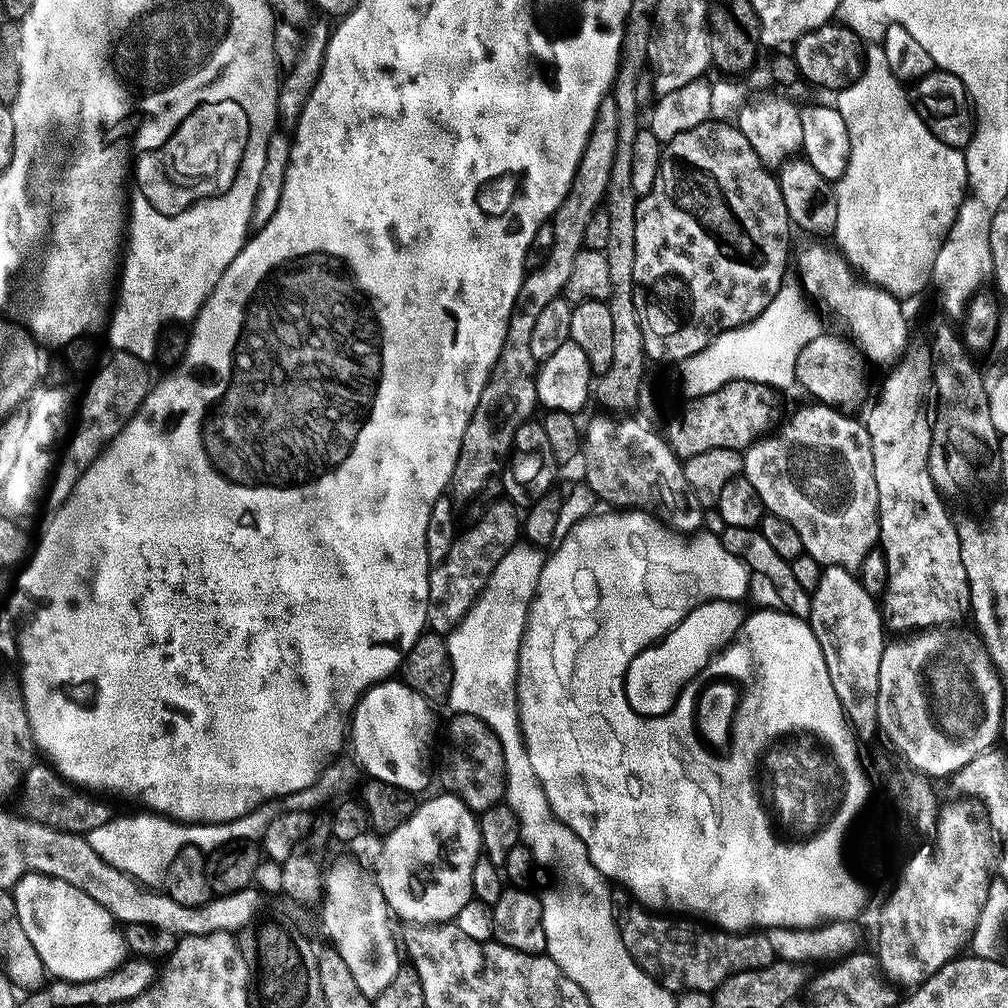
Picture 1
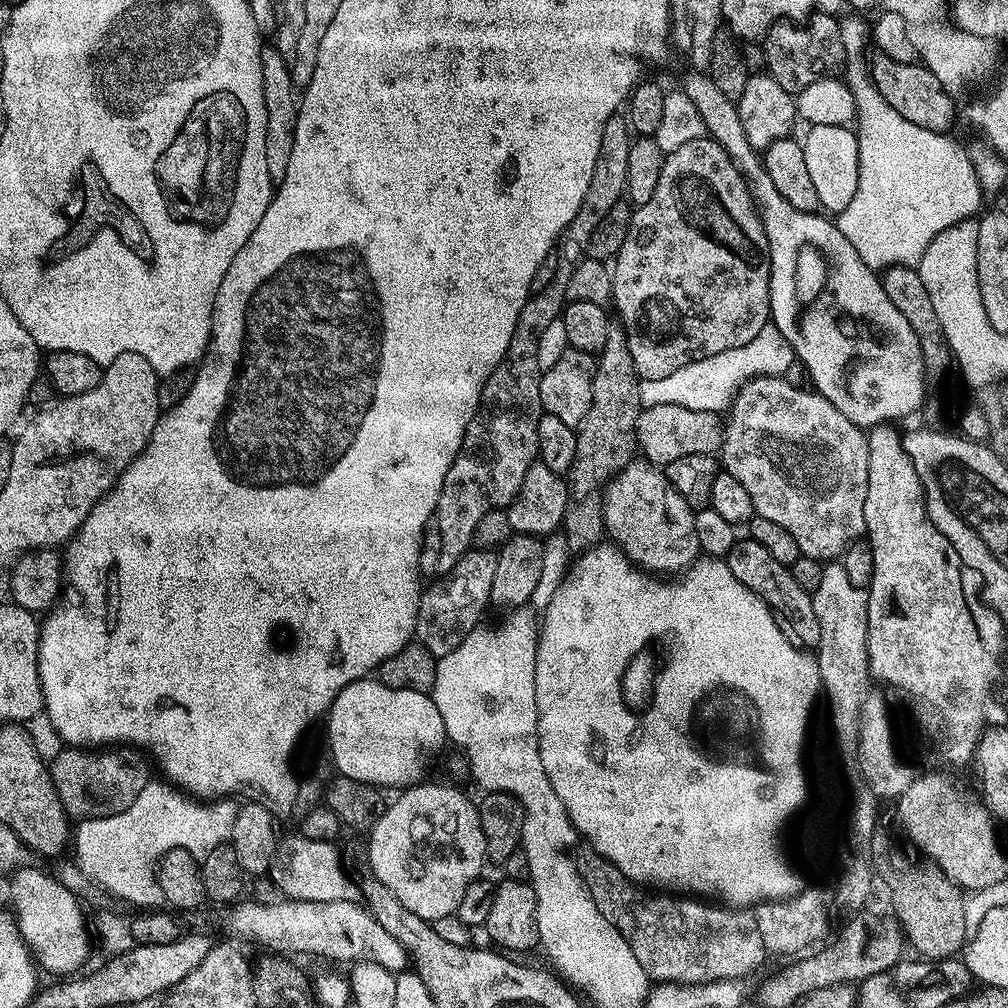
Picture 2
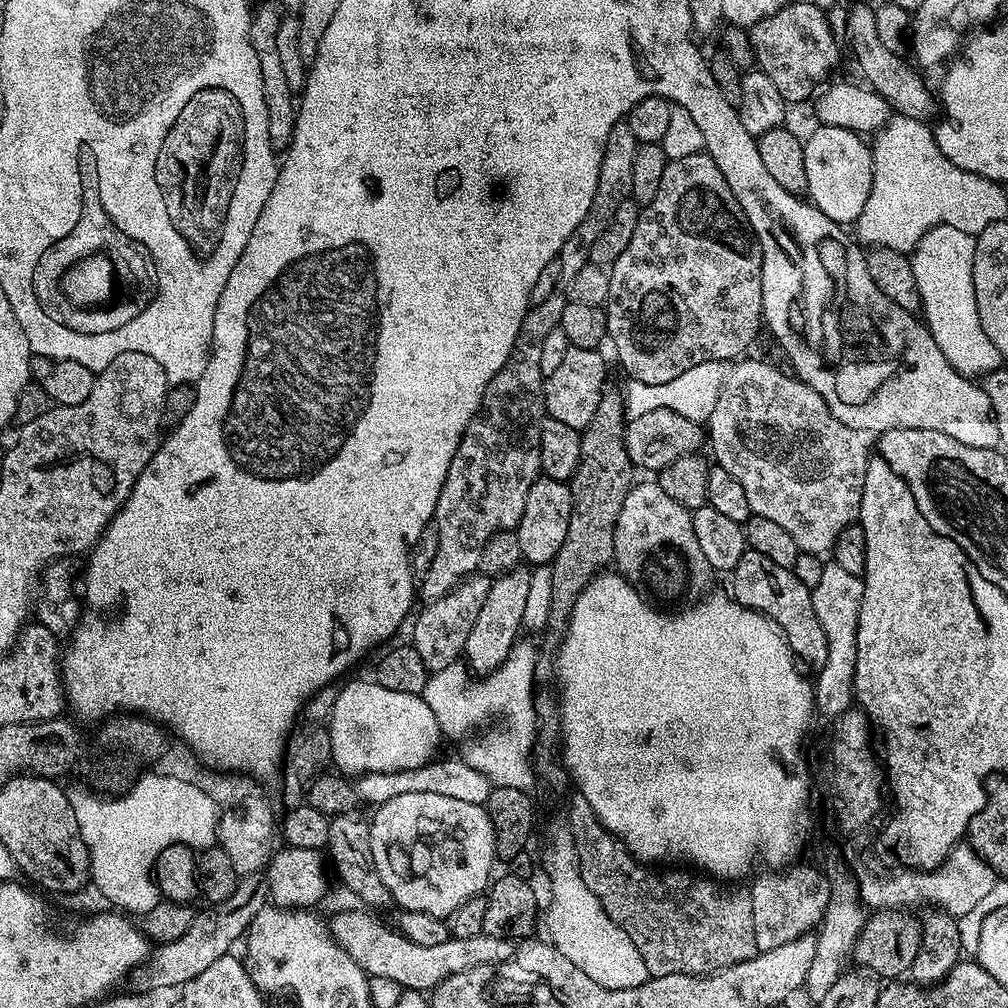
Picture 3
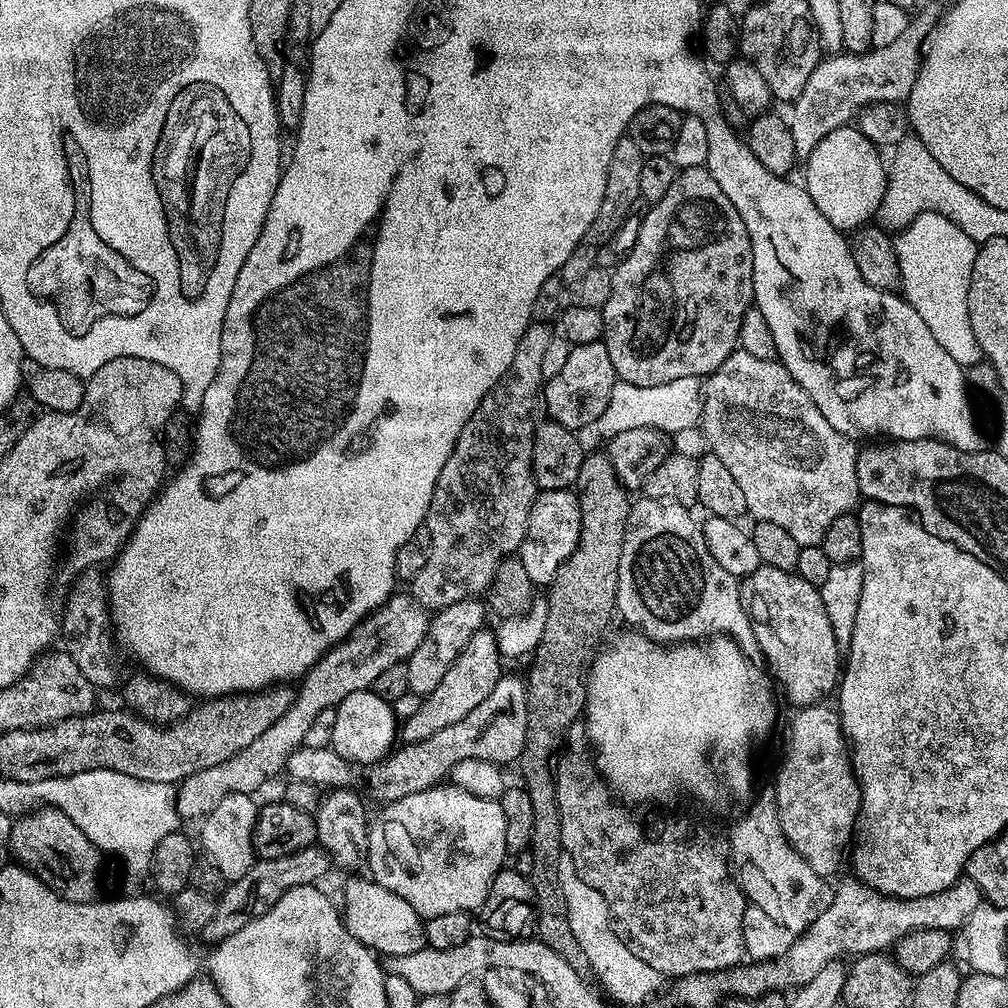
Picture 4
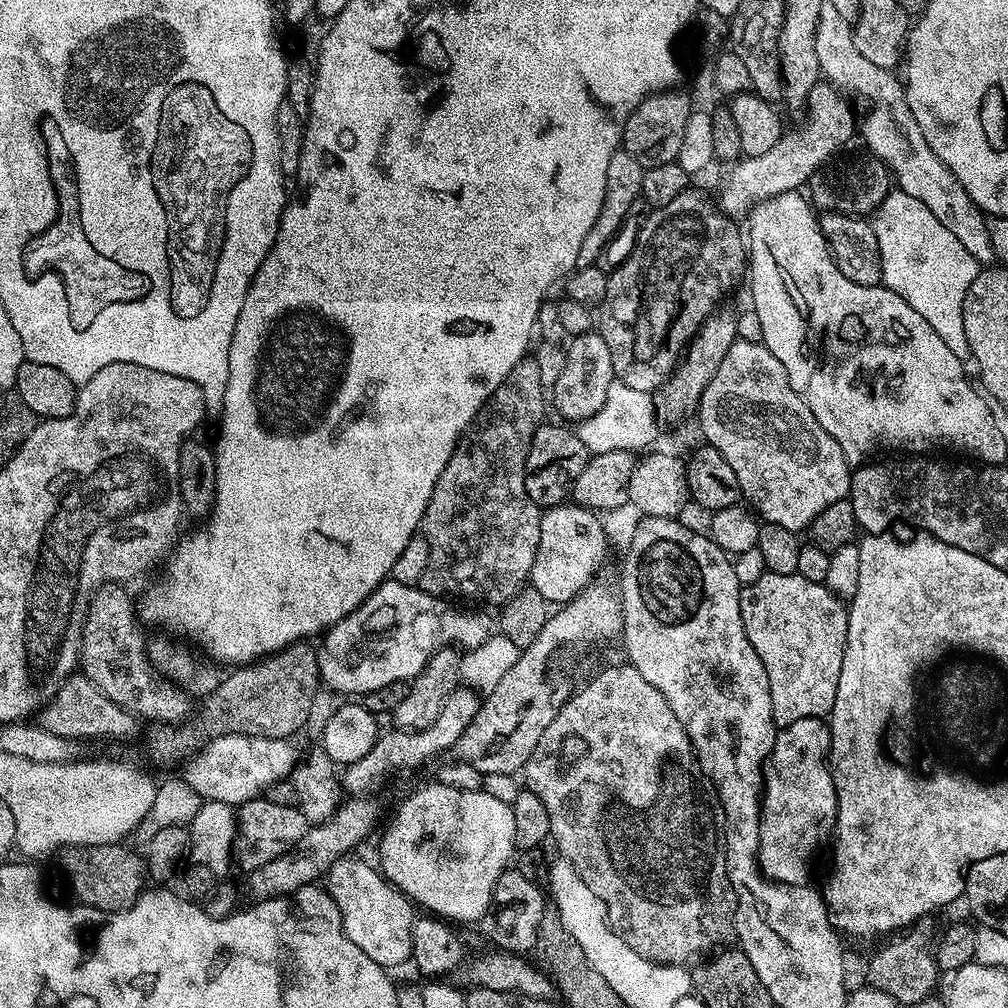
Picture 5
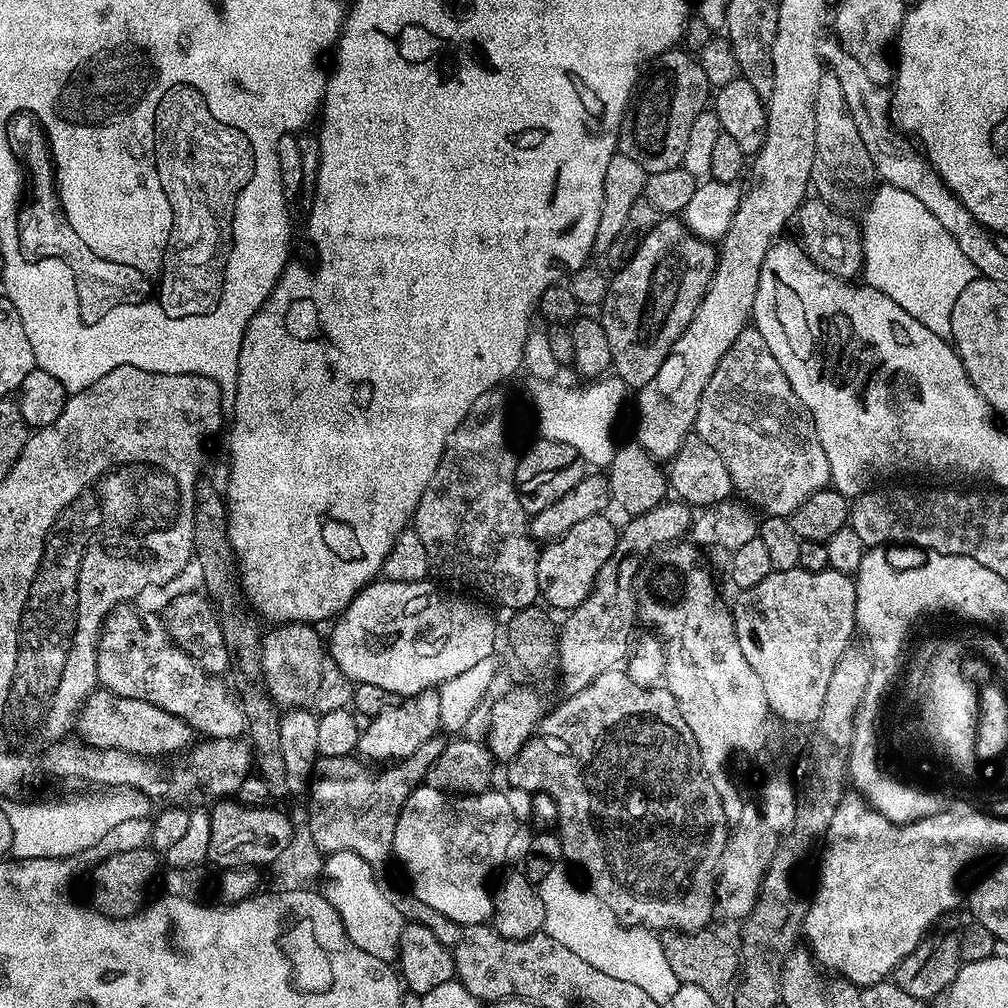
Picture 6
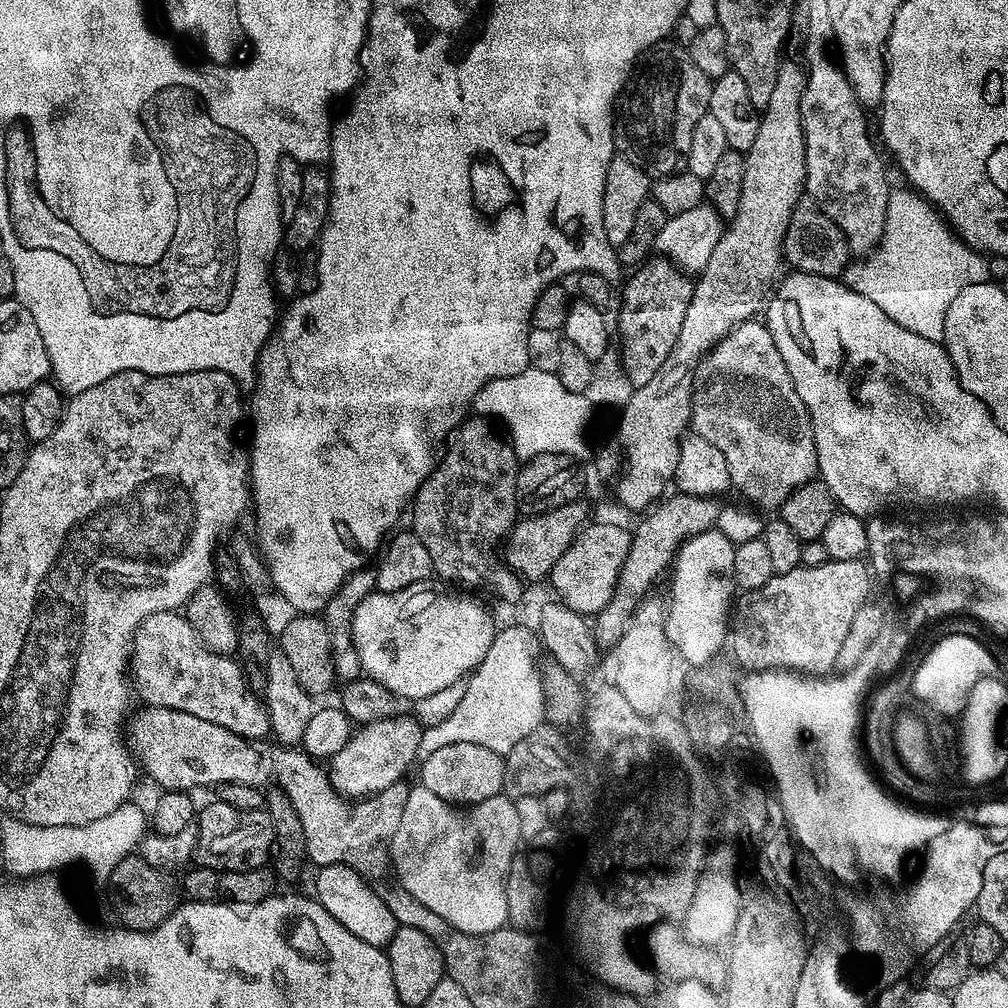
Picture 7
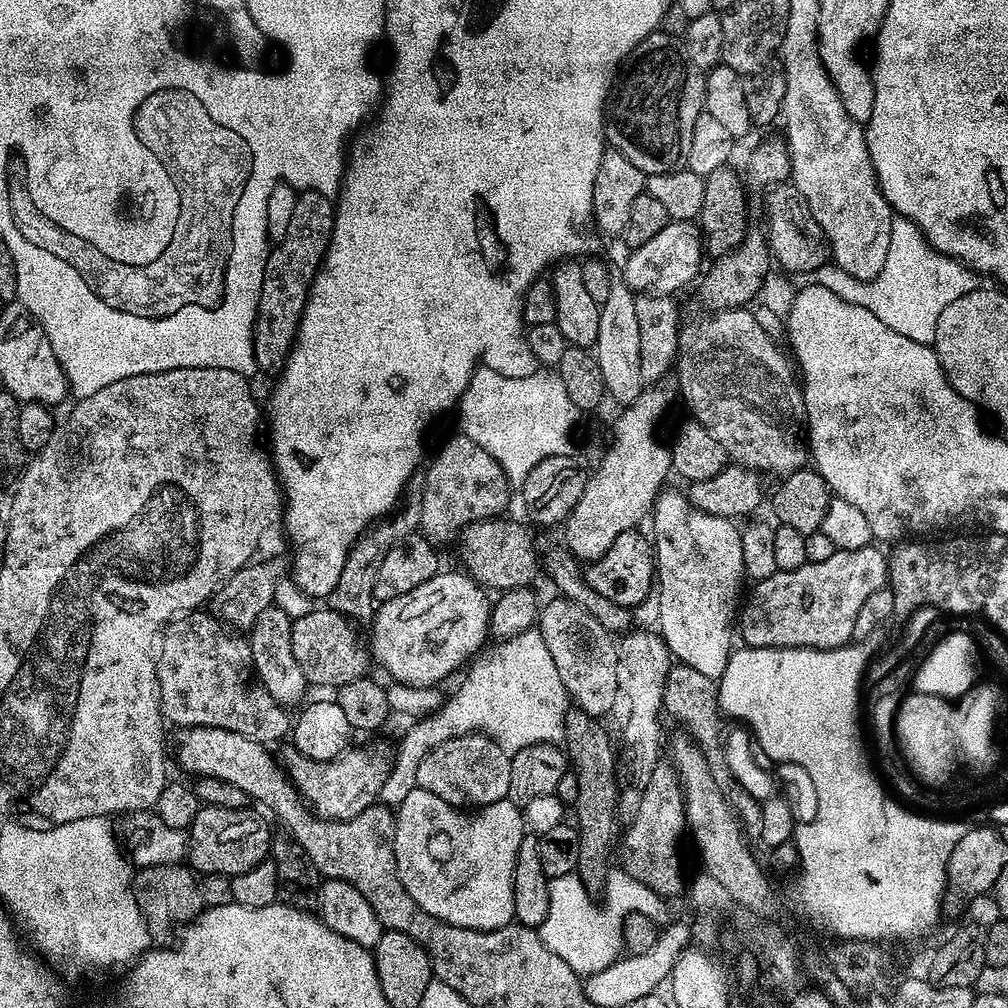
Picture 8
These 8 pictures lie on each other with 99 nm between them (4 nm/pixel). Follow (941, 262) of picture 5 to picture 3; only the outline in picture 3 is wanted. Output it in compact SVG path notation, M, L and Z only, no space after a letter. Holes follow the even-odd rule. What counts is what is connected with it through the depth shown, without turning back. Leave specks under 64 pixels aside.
M932 228L910 253L914 282L918 282L918 294L923 323L928 325L938 350L946 354L946 362L969 378L982 378L1001 367L1002 357L998 346L986 338L978 310L974 302L974 246L976 237L969 232L953 228Z

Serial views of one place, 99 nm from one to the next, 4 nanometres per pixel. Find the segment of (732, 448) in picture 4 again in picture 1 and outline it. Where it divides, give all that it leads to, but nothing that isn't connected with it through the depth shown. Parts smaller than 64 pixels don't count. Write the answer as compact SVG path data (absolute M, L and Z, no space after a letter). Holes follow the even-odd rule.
M808 402L784 425L780 432L765 434L743 449L742 475L758 490L765 509L778 518L786 518L802 537L805 553L819 564L833 568L859 569L866 554L872 552L880 538L878 482L874 482L874 450L867 423L843 416L843 411L819 402Z

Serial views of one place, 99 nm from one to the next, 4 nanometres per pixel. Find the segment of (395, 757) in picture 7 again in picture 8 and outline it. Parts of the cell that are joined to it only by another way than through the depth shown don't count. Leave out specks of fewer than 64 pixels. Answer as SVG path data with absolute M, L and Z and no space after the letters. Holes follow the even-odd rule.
M288 746L288 749L284 752L284 760L282 756L282 767L298 785L299 791L302 793L308 807L317 816L326 820L349 820L358 814L362 814L377 803L382 790L382 782L386 782L388 777L390 760L389 757L375 756L368 748L355 748L355 746L341 752L333 760L309 760L296 747Z

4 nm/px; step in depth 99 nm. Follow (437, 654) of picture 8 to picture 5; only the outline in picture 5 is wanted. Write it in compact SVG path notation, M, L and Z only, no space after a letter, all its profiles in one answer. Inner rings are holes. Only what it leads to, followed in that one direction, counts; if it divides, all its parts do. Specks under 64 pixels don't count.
M391 578L385 580L349 616L323 633L319 641L321 644L316 648L323 687L348 698L363 698L367 692L382 690L382 686L390 686L399 680L412 681L439 648L449 644L458 645L464 650L478 647L490 635L487 622L476 612L459 612L452 604L455 603L423 592L418 586L403 584Z

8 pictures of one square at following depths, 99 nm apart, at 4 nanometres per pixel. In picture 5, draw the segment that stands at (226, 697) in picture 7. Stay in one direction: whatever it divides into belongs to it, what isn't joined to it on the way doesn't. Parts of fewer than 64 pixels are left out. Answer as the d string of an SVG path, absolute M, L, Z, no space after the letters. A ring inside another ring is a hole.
M105 584L88 603L88 613L82 626L79 671L90 682L94 682L94 686L98 686L98 690L102 694L106 694L106 698L110 698L110 702L118 702L118 706L122 706L122 710L126 710L141 721L156 720L152 722L160 724L183 722L189 719L191 712L188 711L191 710L192 704L194 708L193 697L182 691L175 682L162 682L161 677L154 671L151 662L148 661L146 635L144 636L143 632L145 629L142 627L137 605L132 605L132 600L124 588L127 587L120 584Z

